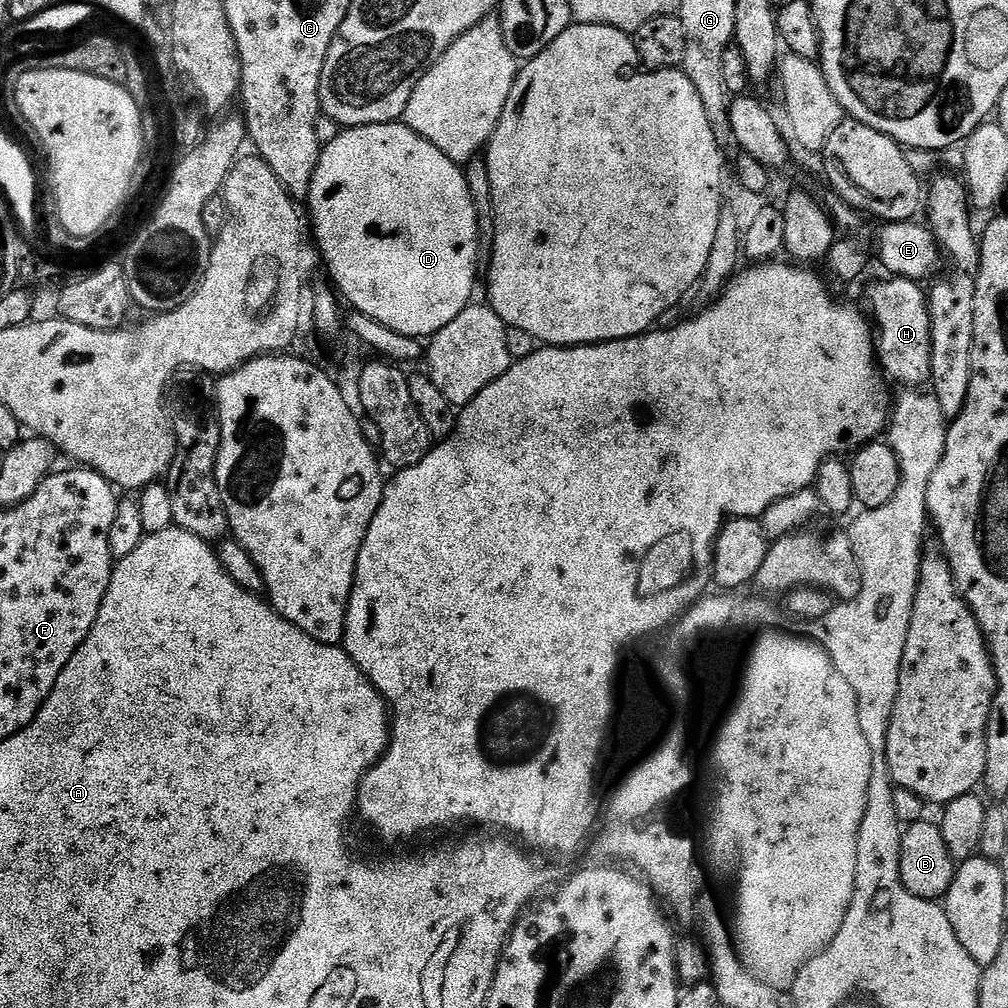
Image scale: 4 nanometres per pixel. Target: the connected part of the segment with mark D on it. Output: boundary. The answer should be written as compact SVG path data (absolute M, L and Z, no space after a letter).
M403 122L395 124L367 124L361 128L344 128L329 144L323 145L320 161L314 170L314 178L310 182L310 190L306 201L308 212L312 215L312 232L316 235L316 244L320 247L320 256L328 267L327 275L334 285L335 291L345 301L352 303L357 312L374 318L374 322L382 322L390 330L398 330L398 334L406 334L417 338L430 338L442 326L454 322L462 310L473 303L472 291L476 288L476 255L478 254L478 214L474 214L474 198L470 198L470 186L466 186L464 168L454 163L438 146L426 142L414 130L410 130Z

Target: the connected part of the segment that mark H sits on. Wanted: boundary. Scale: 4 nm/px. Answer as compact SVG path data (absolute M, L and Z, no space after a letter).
M884 279L888 280L881 284L872 284L868 288L867 311L878 329L878 364L889 381L897 380L904 384L900 386L916 390L931 381L929 293L914 280Z

